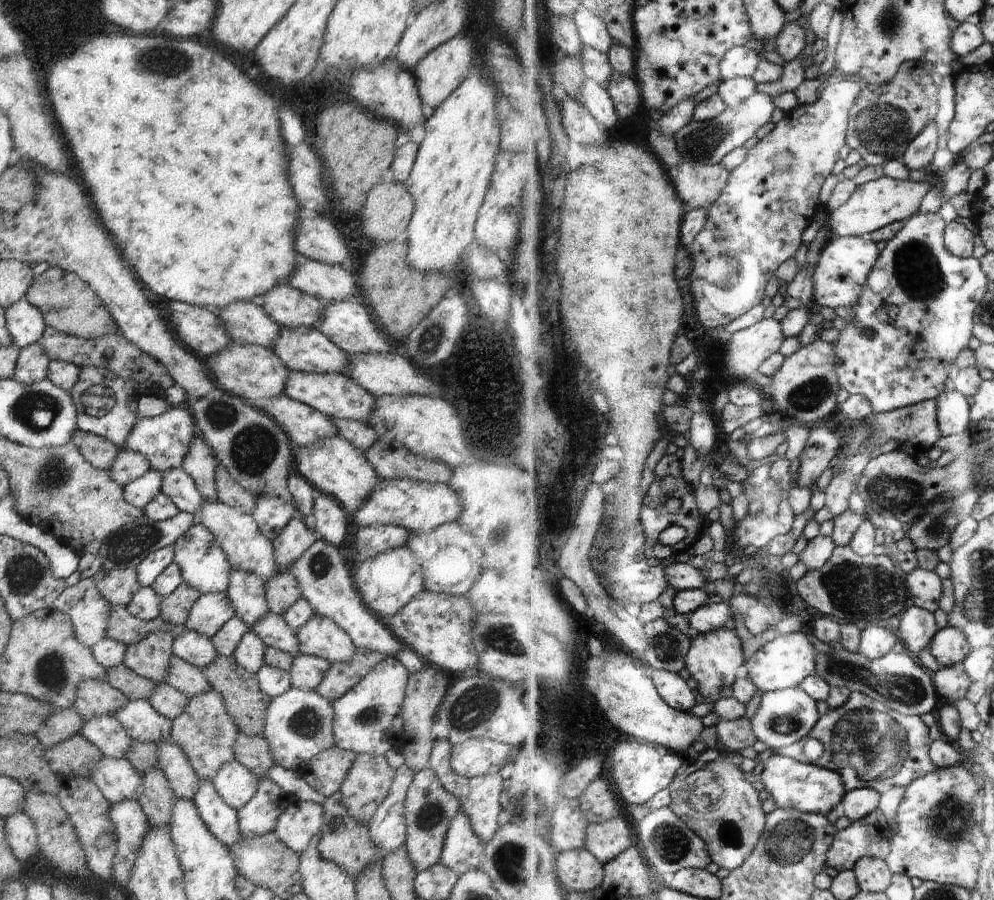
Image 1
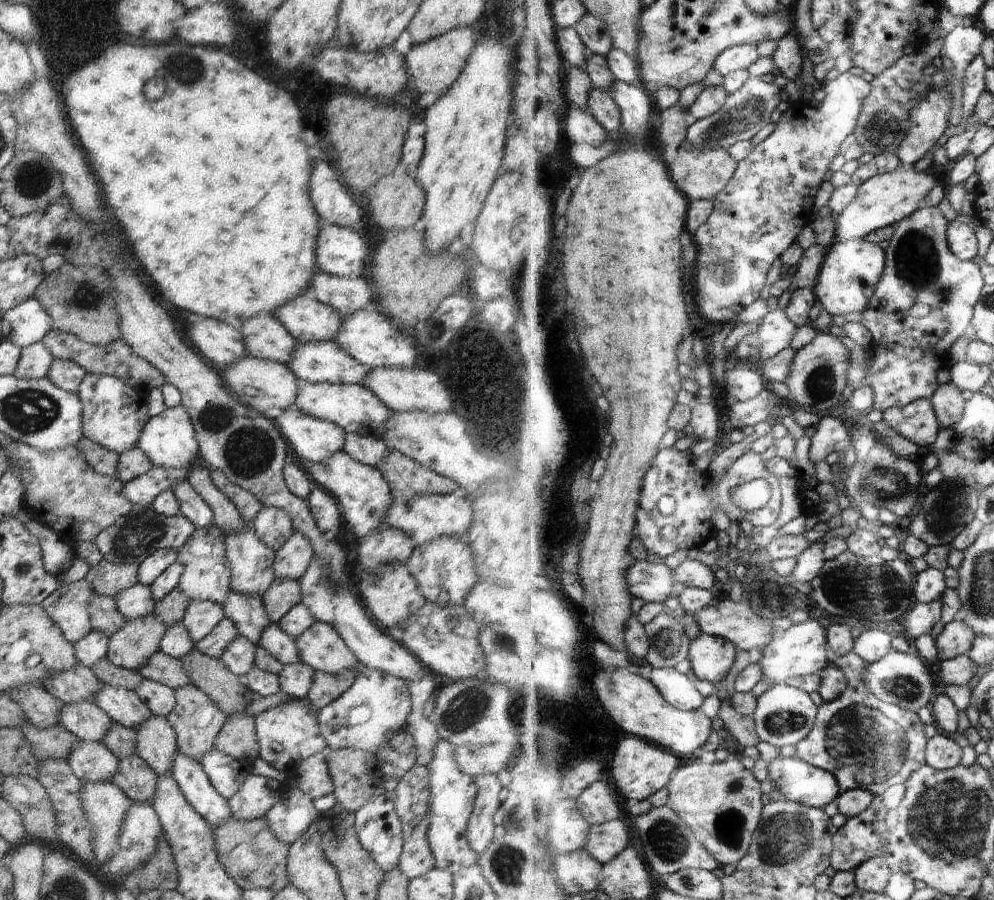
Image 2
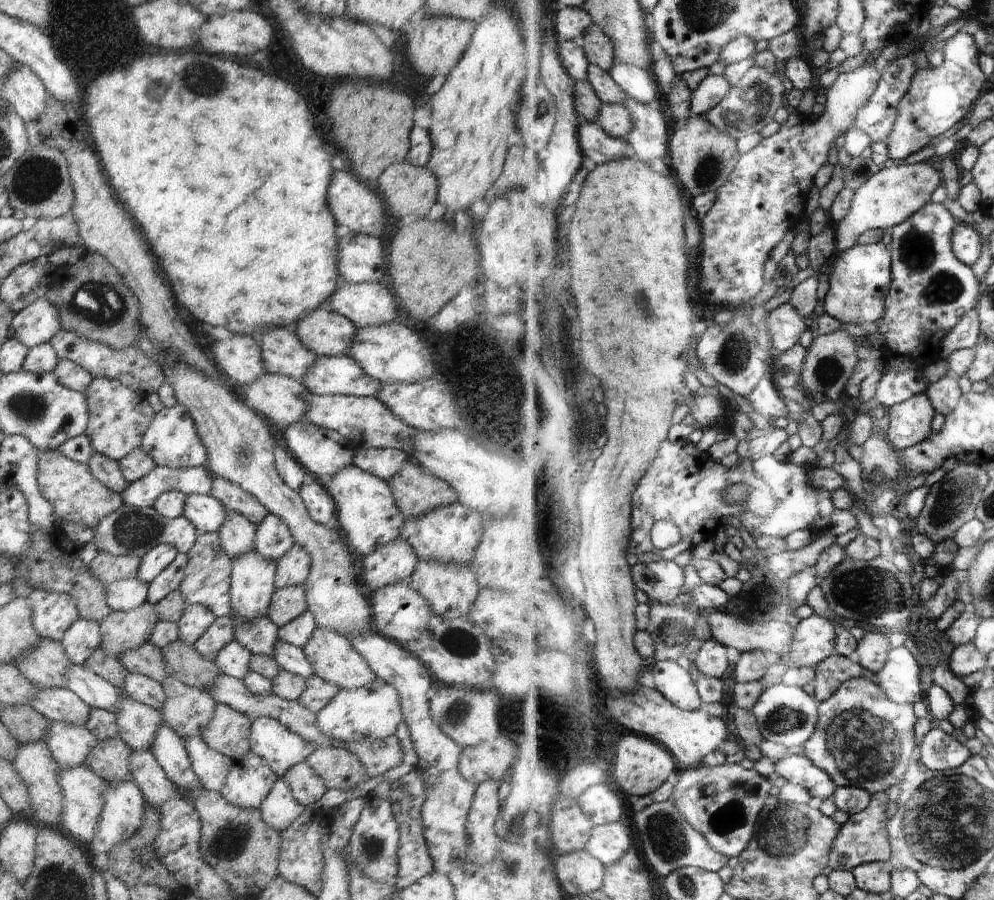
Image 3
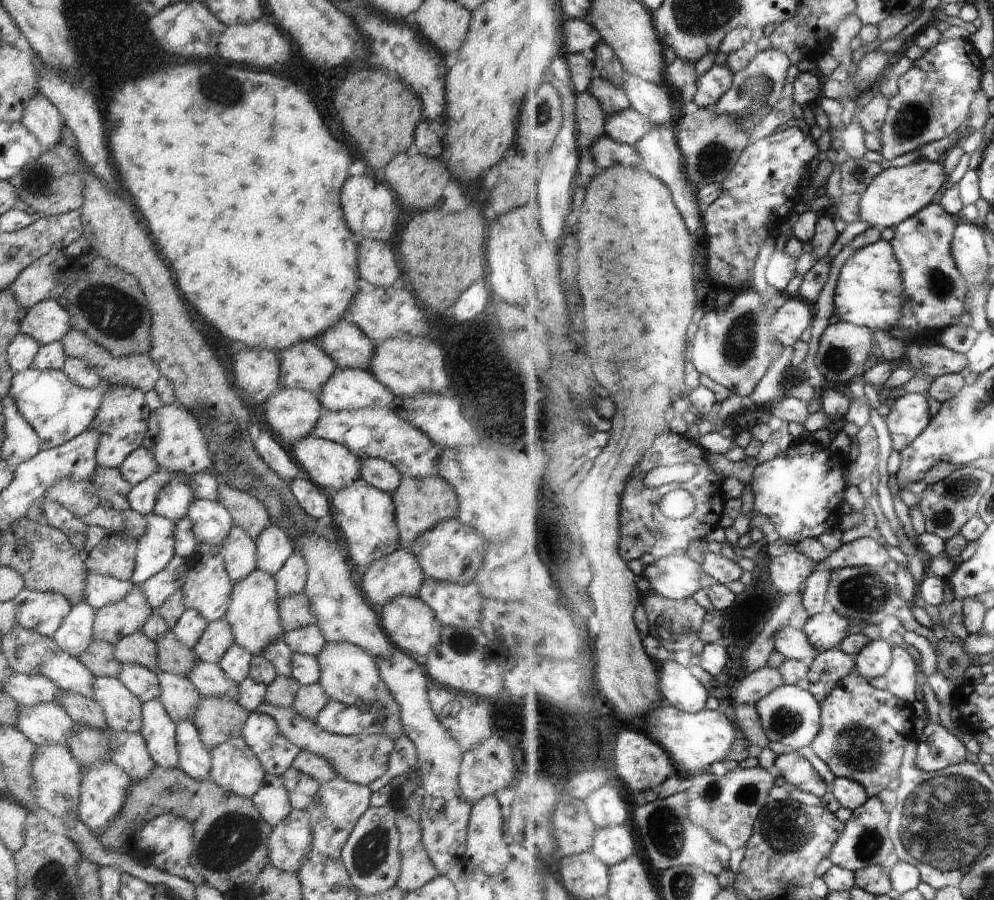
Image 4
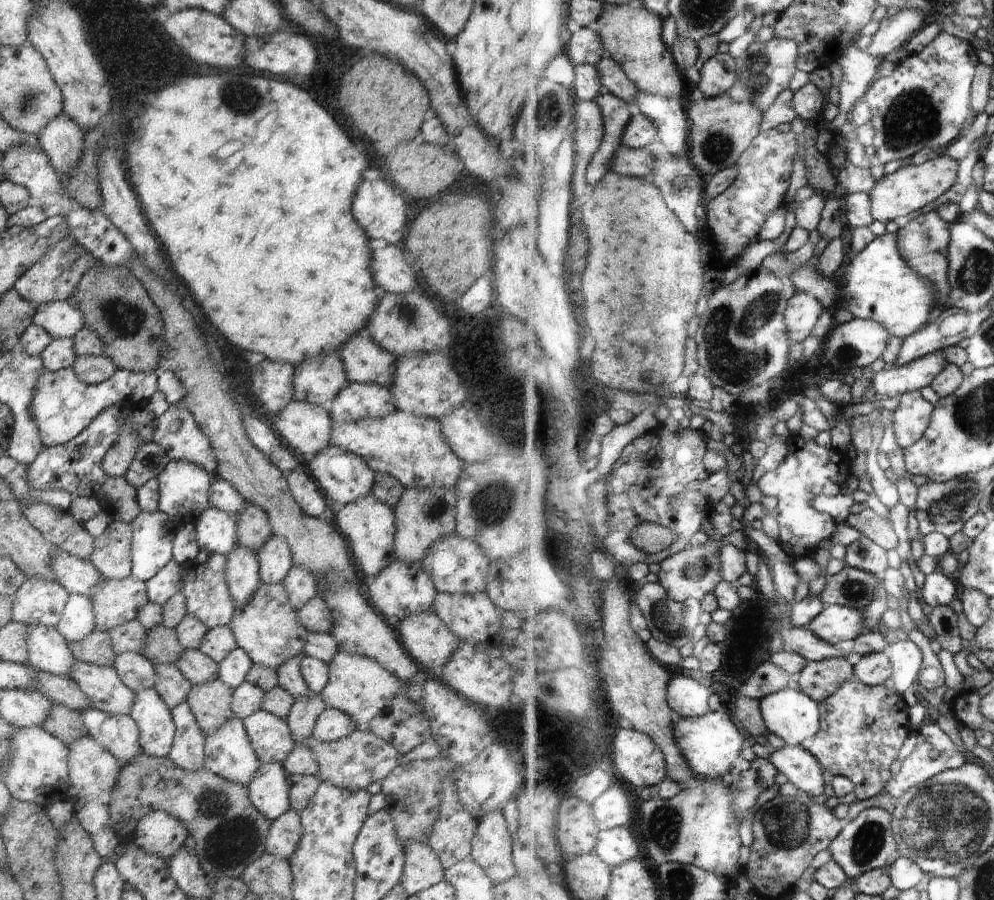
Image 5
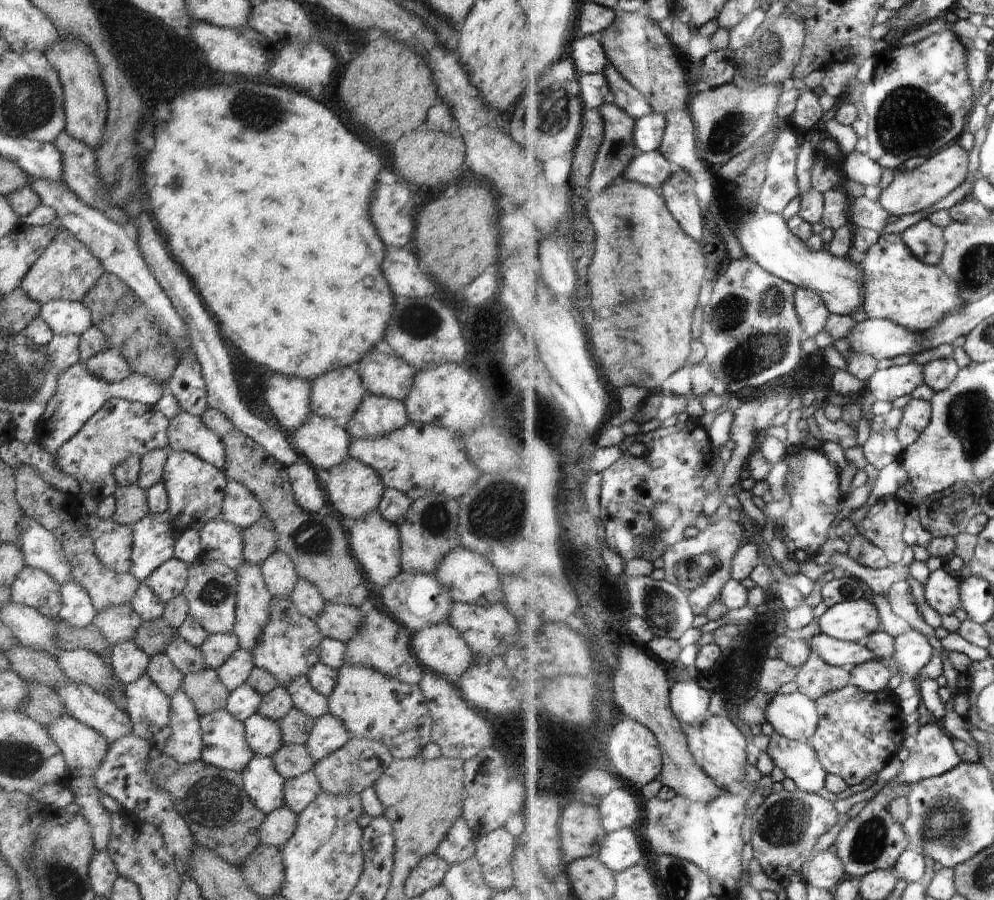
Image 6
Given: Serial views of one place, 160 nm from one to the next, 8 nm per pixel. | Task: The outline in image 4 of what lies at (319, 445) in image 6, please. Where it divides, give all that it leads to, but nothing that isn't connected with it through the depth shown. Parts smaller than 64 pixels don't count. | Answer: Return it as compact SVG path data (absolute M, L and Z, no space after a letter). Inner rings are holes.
M282 387L264 402L270 430L280 434L281 441L293 444L311 434L324 406L307 390Z

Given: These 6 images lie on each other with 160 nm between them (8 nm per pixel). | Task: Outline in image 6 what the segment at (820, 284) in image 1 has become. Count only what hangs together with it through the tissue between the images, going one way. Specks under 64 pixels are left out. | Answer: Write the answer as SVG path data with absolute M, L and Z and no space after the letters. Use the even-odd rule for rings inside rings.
M883 233L862 259L869 277L863 310L870 316L891 320L922 335L936 329L949 314L966 303L951 275L941 265L931 265L914 256L900 233Z

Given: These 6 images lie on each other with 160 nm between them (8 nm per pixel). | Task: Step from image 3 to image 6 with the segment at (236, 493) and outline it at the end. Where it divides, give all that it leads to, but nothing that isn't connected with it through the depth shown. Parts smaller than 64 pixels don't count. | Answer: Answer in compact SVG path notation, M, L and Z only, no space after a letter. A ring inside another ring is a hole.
M266 516L258 517L241 531L243 555L246 561L258 565L277 549L277 532L273 522Z

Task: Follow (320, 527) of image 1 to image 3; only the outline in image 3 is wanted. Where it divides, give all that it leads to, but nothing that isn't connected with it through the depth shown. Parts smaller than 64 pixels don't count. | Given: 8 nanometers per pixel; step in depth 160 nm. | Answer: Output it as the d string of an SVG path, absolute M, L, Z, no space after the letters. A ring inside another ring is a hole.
M309 476L299 488L299 495L312 517L318 524L328 524L334 518L334 501L323 486L322 481Z

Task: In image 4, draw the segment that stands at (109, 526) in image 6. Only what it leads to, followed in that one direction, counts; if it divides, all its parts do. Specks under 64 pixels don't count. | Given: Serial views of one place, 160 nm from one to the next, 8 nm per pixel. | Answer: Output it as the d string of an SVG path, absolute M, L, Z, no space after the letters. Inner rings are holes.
M107 535L88 554L84 564L88 572L131 580L137 544L126 535Z

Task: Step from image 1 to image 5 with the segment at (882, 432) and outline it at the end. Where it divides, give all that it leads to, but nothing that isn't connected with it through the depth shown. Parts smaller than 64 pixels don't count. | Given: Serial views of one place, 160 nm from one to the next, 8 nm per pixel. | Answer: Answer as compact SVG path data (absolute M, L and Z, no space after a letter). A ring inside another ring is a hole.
M921 391L906 393L894 411L895 436L900 448L907 449L917 443L930 426L935 404L928 402Z

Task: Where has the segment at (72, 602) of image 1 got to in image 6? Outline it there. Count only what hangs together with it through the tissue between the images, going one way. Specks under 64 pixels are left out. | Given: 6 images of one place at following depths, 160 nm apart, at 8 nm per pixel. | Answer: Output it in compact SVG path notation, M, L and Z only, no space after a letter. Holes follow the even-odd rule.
M26 565L10 588L12 602L32 607L53 620L57 618L61 586L43 570Z

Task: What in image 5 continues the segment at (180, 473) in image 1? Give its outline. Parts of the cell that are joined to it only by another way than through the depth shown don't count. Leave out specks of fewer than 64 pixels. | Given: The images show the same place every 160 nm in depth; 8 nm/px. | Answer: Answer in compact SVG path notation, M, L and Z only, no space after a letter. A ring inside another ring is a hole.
M208 507L195 522L197 543L202 553L226 556L237 542L235 516L216 507Z

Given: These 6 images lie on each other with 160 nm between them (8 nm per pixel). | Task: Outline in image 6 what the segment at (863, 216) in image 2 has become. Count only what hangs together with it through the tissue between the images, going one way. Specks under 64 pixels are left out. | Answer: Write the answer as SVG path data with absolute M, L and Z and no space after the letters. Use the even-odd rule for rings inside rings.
M954 142L930 157L920 168L914 170L905 168L896 172L894 181L889 187L882 190L878 202L892 216L913 215L926 209L932 209L933 205L943 201L951 192L970 179L971 174L970 152Z

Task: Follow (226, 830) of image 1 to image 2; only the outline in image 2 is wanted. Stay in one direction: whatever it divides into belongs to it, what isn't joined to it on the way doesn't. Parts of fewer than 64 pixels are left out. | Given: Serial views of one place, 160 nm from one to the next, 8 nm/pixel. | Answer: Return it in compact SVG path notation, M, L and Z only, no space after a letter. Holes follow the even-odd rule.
M177 750L173 758L171 777L190 806L212 828L232 818L228 801L218 794L198 761Z

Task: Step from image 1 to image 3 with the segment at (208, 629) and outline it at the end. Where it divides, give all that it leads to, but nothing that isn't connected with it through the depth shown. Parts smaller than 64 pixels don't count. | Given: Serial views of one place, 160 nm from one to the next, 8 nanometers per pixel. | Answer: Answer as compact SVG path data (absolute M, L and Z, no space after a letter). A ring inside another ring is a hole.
M187 603L182 618L177 622L179 640L194 645L216 619L217 616L207 606Z

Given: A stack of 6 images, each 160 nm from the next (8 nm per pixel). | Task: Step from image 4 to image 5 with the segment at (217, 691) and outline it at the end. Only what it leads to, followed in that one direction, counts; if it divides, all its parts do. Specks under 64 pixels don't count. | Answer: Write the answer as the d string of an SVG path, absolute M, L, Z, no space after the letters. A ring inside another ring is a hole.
M184 649L175 664L193 685L203 685L218 679L219 663L198 649Z

